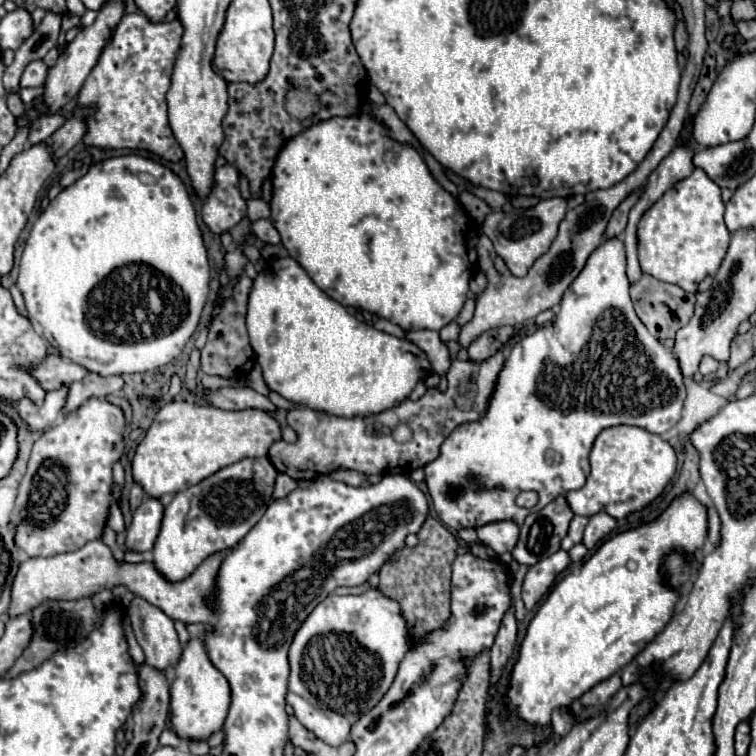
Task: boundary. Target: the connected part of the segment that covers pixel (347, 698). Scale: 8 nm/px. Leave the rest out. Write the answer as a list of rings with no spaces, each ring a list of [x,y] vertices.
[[[369,589],[363,595],[347,597],[329,595],[323,603],[319,603],[319,607],[315,607],[303,627],[295,633],[289,649],[289,691],[301,695],[321,715],[329,717],[329,723],[303,723],[303,727],[313,731],[327,745],[343,745],[349,739],[349,731],[361,713],[373,709],[387,693],[407,649],[407,629],[403,617],[399,615],[399,605],[393,599],[381,595],[379,589]]]

